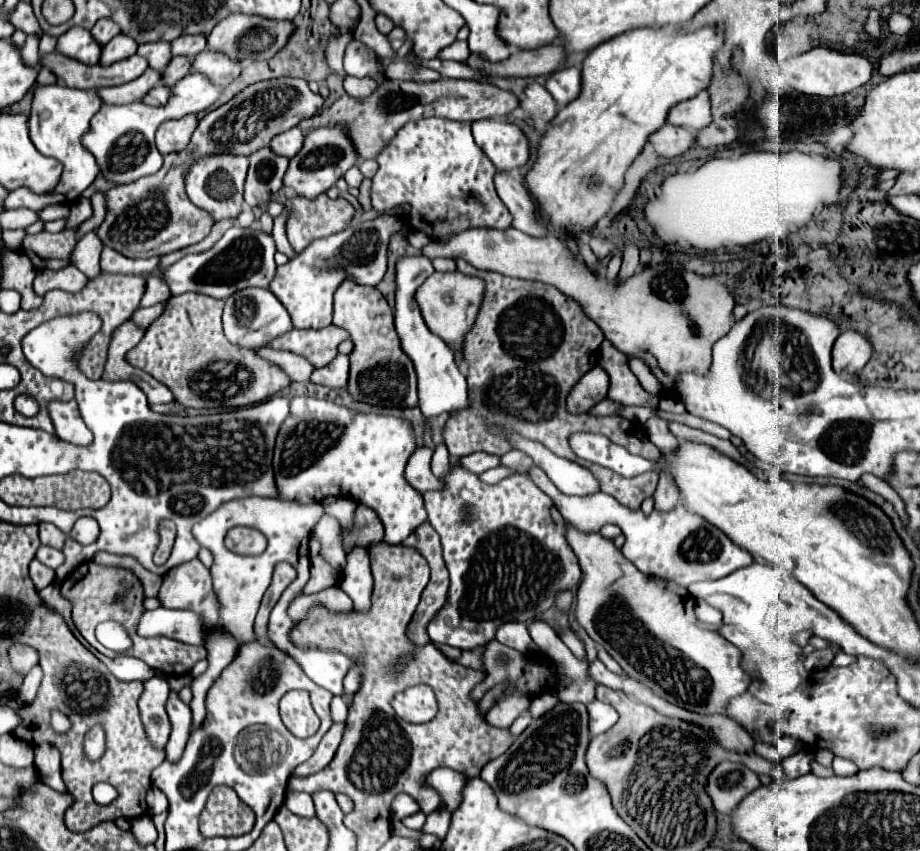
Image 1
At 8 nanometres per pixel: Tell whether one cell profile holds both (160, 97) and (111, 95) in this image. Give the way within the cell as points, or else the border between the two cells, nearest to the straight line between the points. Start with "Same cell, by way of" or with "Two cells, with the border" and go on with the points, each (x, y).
Two cells, with the border (141, 101), (142, 97), (145, 97), (146, 93), (150, 92), (150, 89), (153, 89), (157, 84), (161, 84)

